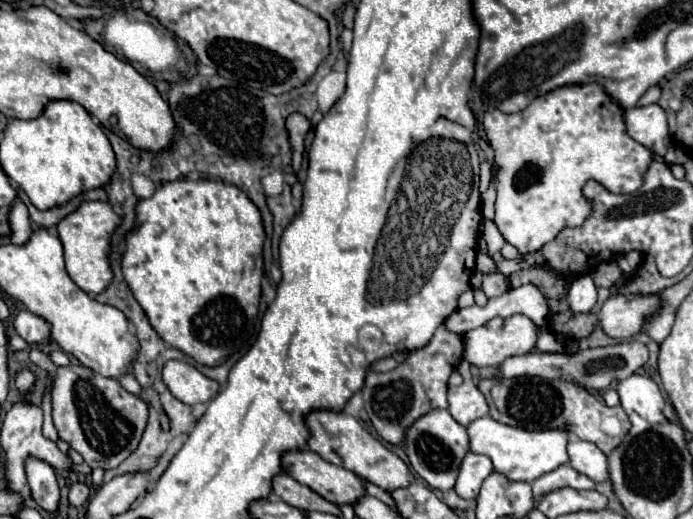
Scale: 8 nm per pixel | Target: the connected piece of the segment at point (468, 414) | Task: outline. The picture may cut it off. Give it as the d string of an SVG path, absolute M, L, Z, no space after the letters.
M462 362L458 370L462 372L464 382L460 386L448 388L448 404L450 404L448 410L456 422L460 422L462 426L468 426L470 422L482 416L488 416L488 402L484 394L478 390L478 386L472 382L468 364Z

